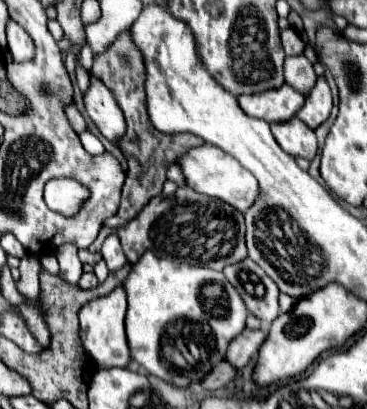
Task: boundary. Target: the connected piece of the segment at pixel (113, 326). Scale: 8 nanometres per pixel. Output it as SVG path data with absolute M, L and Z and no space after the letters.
M118 285L114 291L110 291L104 297L92 299L82 307L82 311L78 311L82 345L88 351L88 355L96 361L98 369L126 367L130 361L126 333L124 333L124 315L126 315L126 291L122 285Z

